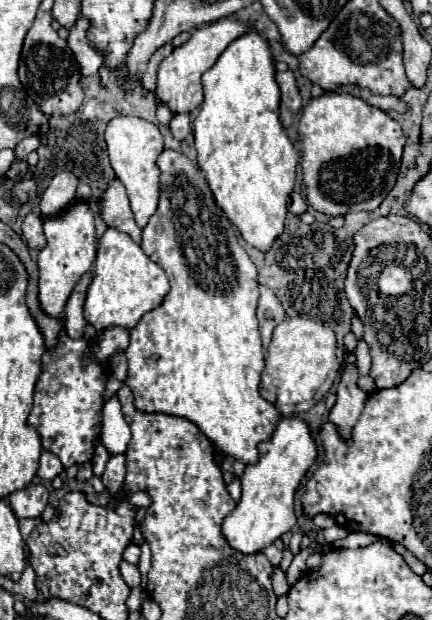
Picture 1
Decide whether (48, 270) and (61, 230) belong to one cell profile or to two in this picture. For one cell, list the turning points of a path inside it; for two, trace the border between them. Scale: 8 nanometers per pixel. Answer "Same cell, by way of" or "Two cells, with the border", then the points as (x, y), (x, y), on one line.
Same cell, by way of (51, 267)

